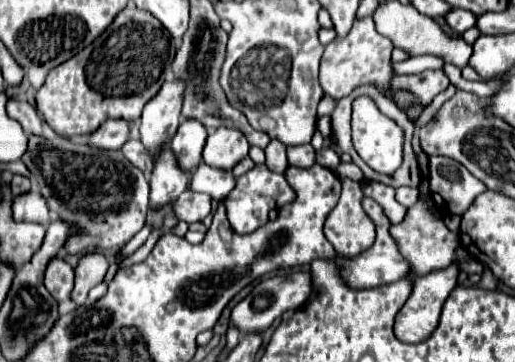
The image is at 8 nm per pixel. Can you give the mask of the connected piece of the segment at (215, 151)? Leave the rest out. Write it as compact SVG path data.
M219 127L207 137L203 149L203 161L211 167L231 171L243 157L247 157L247 151L249 143L241 131Z

